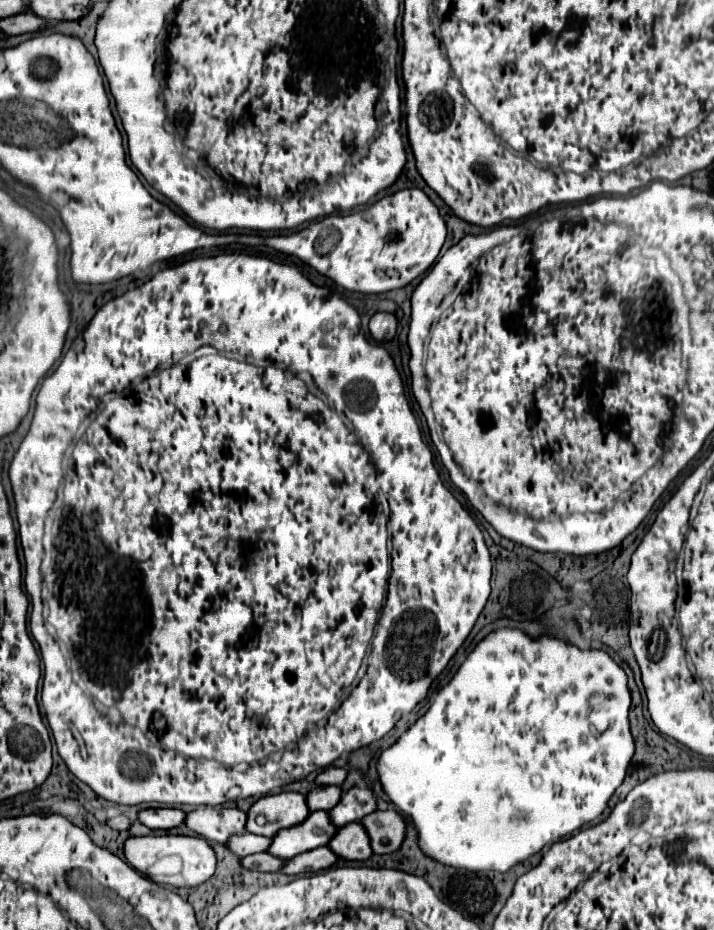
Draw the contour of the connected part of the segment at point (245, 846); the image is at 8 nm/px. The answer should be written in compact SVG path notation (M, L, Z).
M242 832L240 836L232 836L232 840L228 840L226 848L230 846L232 852L236 852L240 858L248 856L248 854L256 854L256 852L266 852L266 848L270 846L270 838L264 836L256 836L250 832Z

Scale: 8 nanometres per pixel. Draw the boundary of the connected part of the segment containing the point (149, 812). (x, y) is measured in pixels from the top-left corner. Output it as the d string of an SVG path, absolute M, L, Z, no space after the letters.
M146 808L138 812L138 822L152 830L168 830L180 826L184 820L184 812L176 808Z

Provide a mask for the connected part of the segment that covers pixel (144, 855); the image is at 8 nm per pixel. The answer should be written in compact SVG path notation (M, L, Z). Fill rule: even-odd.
M130 836L124 842L126 862L158 884L174 888L192 888L206 882L216 868L216 854L204 838L198 836Z

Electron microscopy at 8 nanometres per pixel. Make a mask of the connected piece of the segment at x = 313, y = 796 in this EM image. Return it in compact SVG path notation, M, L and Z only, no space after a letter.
M316 786L306 794L308 808L314 810L330 810L338 804L342 790L338 786Z

